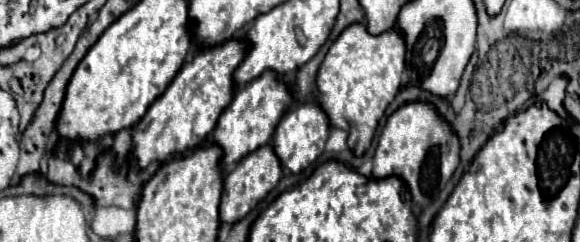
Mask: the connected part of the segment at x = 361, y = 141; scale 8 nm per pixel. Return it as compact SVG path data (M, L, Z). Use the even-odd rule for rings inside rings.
M358 22L340 32L318 68L318 102L326 110L332 126L350 132L348 148L356 156L368 150L378 120L384 116L388 104L394 100L396 92L402 86L404 54L406 42L402 32L394 28L372 36L366 26Z

